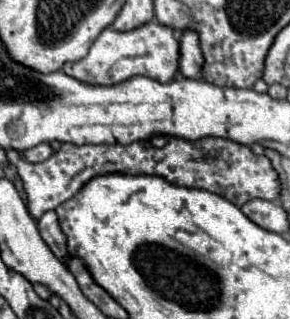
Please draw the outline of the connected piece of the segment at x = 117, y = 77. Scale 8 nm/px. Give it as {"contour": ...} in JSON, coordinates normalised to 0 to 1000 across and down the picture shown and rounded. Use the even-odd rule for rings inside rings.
{"contour":[[[538,63],[448,100],[407,100],[407,94],[366,88],[317,138],[303,176],[290,176],[269,194],[228,194],[214,219],[234,238],[255,238],[262,251],[283,251],[303,263],[345,263],[345,270],[407,263],[476,232],[517,238],[552,257],[586,257],[614,226],[614,125],[593,88],[552,82]]]}

